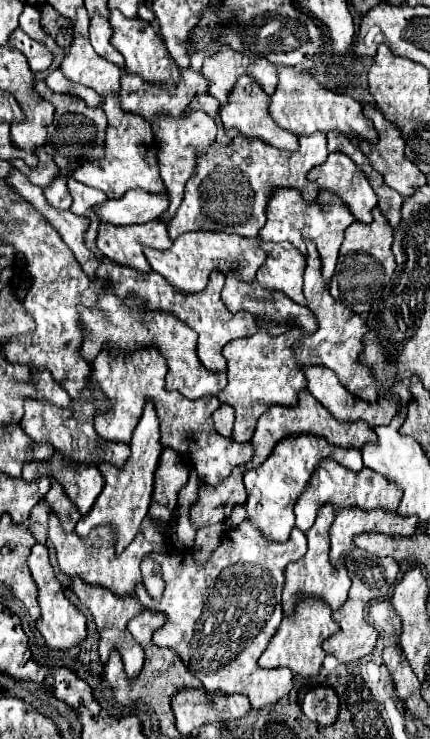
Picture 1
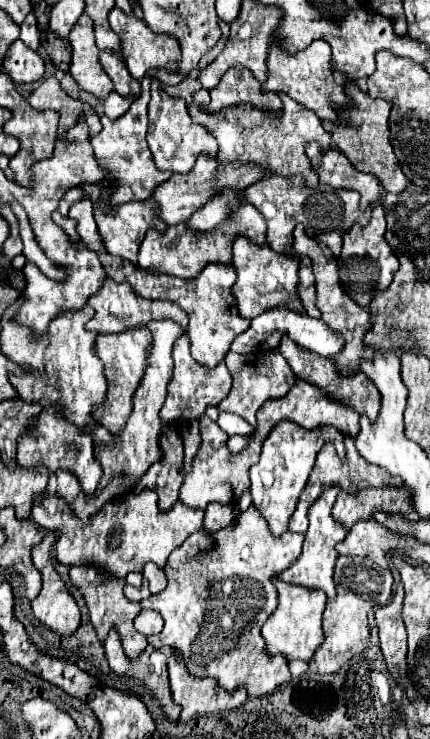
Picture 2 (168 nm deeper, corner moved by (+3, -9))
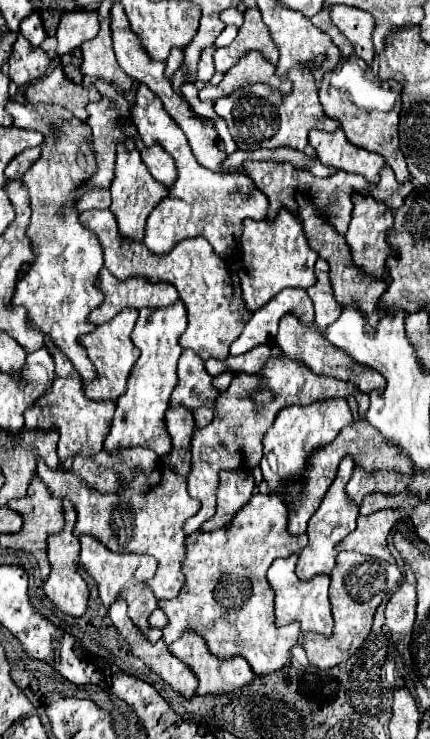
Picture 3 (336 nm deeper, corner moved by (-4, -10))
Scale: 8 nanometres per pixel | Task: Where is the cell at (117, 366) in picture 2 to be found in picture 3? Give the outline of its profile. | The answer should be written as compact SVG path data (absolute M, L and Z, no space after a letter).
M125 307L125 309L121 309L121 313L117 313L107 323L97 325L97 329L93 333L81 335L79 343L87 349L87 355L89 355L91 363L95 365L95 373L97 373L97 379L87 383L87 387L85 387L85 395L90 399L117 399L117 396L121 396L121 393L125 391L129 371L133 369L135 361L139 359L139 351L137 351L137 347L133 347L133 341L129 339L131 331L135 327L135 321L137 321L137 309Z

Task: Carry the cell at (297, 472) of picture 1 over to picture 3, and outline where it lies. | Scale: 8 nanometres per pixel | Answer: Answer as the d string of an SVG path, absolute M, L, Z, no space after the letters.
M323 399L305 407L301 405L283 407L263 439L263 459L259 465L269 487L279 489L283 479L301 477L301 473L305 473L305 463L309 455L317 447L331 443L333 437L337 437L339 431L349 423L353 423L353 415L345 399Z

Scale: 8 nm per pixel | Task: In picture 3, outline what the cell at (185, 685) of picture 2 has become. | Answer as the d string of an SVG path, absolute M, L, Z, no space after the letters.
M185 631L175 643L169 645L169 651L173 655L177 655L181 661L185 661L195 671L195 675L199 679L197 695L221 693L221 691L237 691L237 689L245 687L247 683L251 683L253 677L255 677L255 673L251 671L251 667L249 667L245 657L235 655L235 657L229 657L229 659L219 659L219 657L211 655L211 651L207 647L207 641L195 631Z

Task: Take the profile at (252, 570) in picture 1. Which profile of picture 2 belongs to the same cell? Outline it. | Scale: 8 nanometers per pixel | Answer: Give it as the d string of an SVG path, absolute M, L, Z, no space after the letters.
M254 506L238 514L234 522L226 526L226 530L220 530L220 534L214 534L214 538L206 538L202 530L198 534L192 534L168 558L168 564L164 568L168 586L160 594L152 594L150 598L140 602L142 608L160 612L166 622L160 634L148 636L148 644L154 648L180 648L182 660L194 678L214 678L218 686L230 694L236 688L244 686L248 698L264 698L274 690L284 688L290 682L288 662L286 658L266 658L260 630L278 606L278 592L272 578L298 560L302 544L304 536L294 532L286 532L282 534L282 538L274 538L266 526L266 520L262 518L262 514L258 514L258 510L254 510Z

